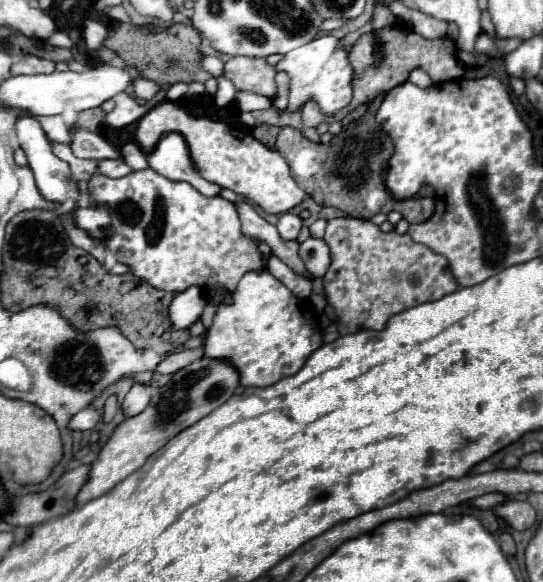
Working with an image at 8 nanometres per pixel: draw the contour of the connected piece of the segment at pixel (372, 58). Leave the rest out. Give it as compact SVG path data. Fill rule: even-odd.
M382 27L378 31L364 33L350 49L350 65L354 69L354 79L352 79L352 101L344 111L338 111L336 115L324 115L316 103L306 103L302 111L302 123L306 127L316 127L318 123L332 123L340 121L348 111L354 107L372 101L380 93L388 93L392 87L400 85L406 81L408 73L416 67L424 69L434 83L444 83L450 79L460 79L464 73L464 67L458 65L456 59L456 45L452 39L442 37L442 39L424 39L422 35L406 29L406 27ZM378 51L378 57L376 57Z

